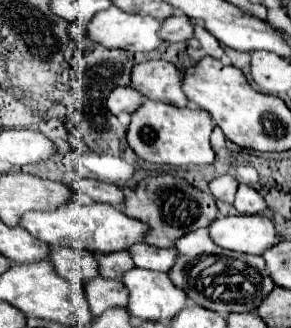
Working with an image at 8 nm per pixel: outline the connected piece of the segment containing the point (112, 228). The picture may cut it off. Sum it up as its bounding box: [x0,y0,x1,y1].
[20,200,150,254]

